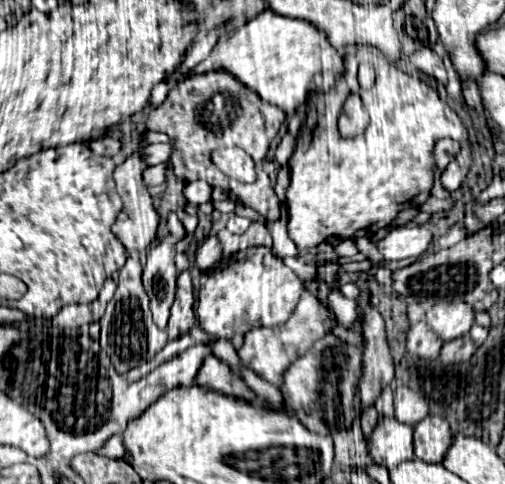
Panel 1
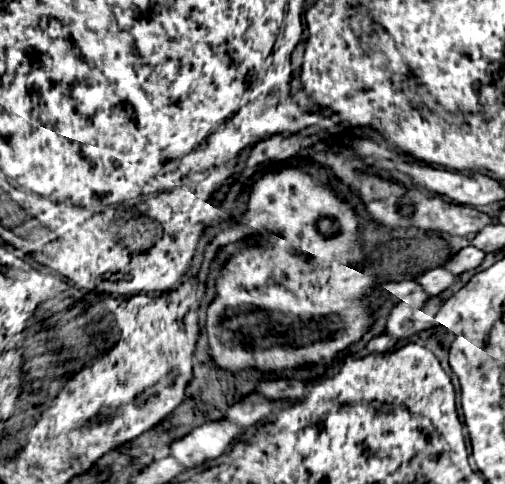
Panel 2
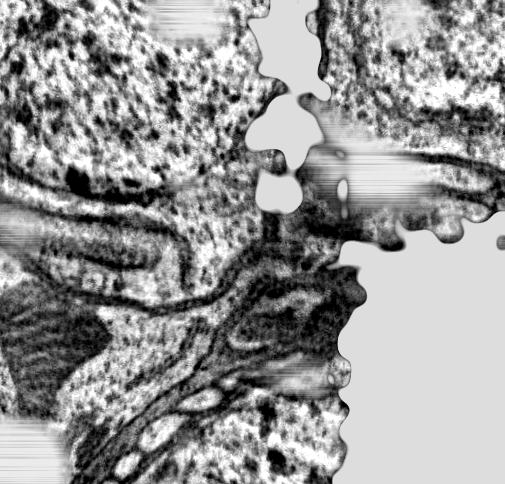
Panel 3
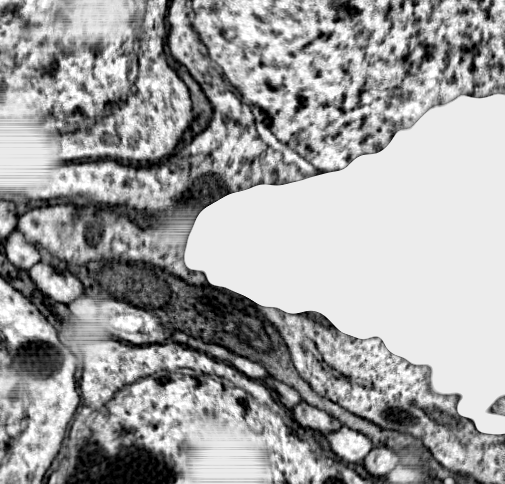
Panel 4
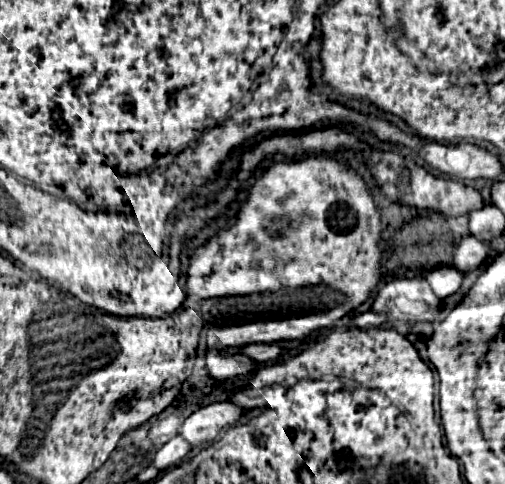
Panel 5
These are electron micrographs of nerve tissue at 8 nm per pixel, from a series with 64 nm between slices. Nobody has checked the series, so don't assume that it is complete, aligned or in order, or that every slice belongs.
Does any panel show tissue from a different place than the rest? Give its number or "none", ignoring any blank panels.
1

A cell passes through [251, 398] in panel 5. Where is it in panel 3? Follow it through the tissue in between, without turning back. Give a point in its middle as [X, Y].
[208, 400]

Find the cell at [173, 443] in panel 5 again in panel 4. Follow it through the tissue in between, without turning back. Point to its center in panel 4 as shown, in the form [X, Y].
[383, 463]

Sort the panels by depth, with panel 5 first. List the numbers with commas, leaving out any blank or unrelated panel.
5, 2, 3, 4

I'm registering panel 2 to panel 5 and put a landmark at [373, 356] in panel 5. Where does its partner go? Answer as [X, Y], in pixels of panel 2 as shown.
[398, 376]

